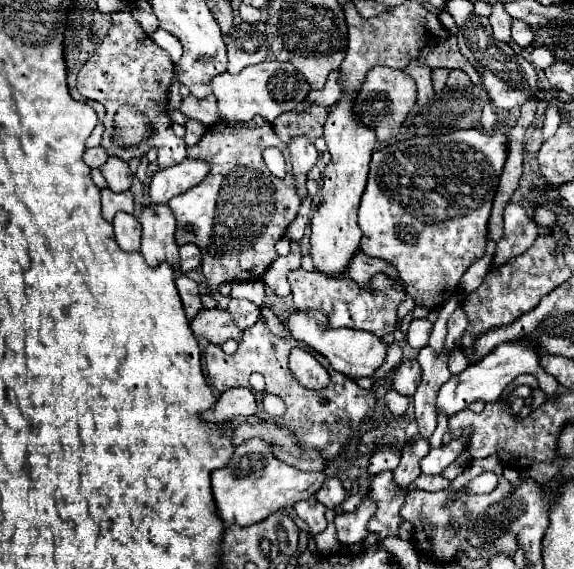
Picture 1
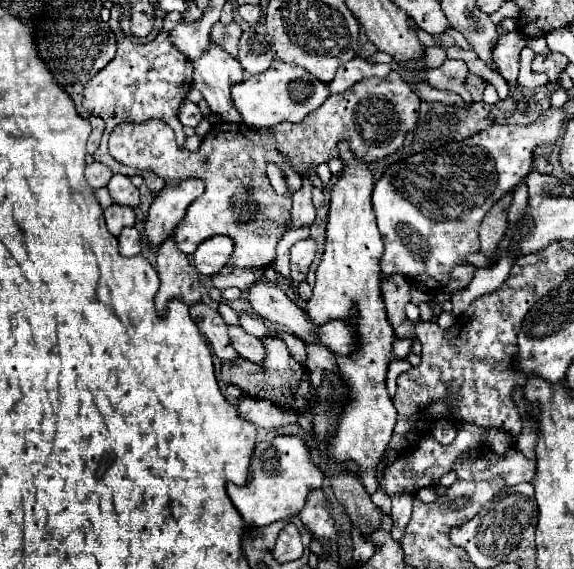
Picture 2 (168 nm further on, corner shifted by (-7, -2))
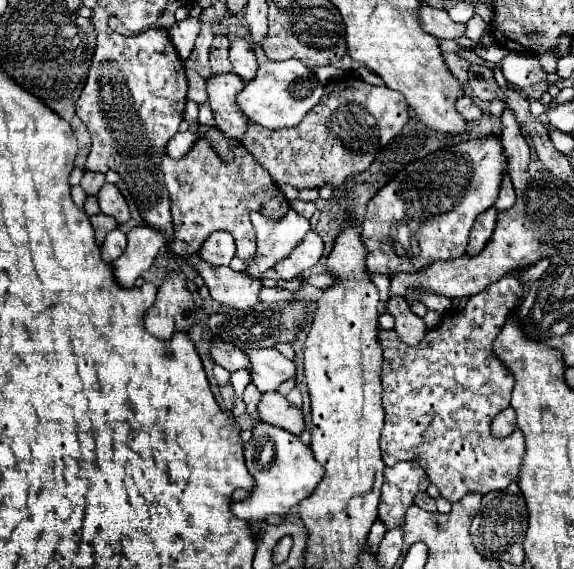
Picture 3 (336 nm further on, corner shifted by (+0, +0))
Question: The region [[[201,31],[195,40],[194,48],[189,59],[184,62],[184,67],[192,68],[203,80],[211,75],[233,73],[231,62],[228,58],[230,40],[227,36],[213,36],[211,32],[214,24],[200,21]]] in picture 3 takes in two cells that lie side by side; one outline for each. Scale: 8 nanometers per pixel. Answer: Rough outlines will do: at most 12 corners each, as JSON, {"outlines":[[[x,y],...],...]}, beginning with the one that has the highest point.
{"outlines":[[[201,20],[184,67],[192,68],[206,81],[212,75],[209,51],[214,24]],[[214,36],[209,51],[212,75],[233,73],[230,40]]]}

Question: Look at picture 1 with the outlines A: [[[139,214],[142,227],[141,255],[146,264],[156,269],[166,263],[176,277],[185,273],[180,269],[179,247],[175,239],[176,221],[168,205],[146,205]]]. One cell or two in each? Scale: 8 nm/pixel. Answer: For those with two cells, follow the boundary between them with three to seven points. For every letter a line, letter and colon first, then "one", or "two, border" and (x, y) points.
A: one

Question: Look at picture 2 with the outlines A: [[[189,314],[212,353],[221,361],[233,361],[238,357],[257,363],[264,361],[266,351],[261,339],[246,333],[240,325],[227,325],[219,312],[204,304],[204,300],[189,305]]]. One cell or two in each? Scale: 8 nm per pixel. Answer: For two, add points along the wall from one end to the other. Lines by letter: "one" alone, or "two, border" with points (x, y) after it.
A: two, border (228, 325), (227, 331), (231, 346), (239, 356)

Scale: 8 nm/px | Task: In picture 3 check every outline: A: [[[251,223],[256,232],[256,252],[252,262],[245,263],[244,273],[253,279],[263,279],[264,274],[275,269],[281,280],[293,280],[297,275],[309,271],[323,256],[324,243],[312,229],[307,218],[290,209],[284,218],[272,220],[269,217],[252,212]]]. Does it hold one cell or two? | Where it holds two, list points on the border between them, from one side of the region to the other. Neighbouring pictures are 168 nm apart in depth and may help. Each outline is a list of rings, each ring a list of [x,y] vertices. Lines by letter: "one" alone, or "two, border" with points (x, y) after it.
A: two, border (312, 229), (293, 249), (274, 267)

